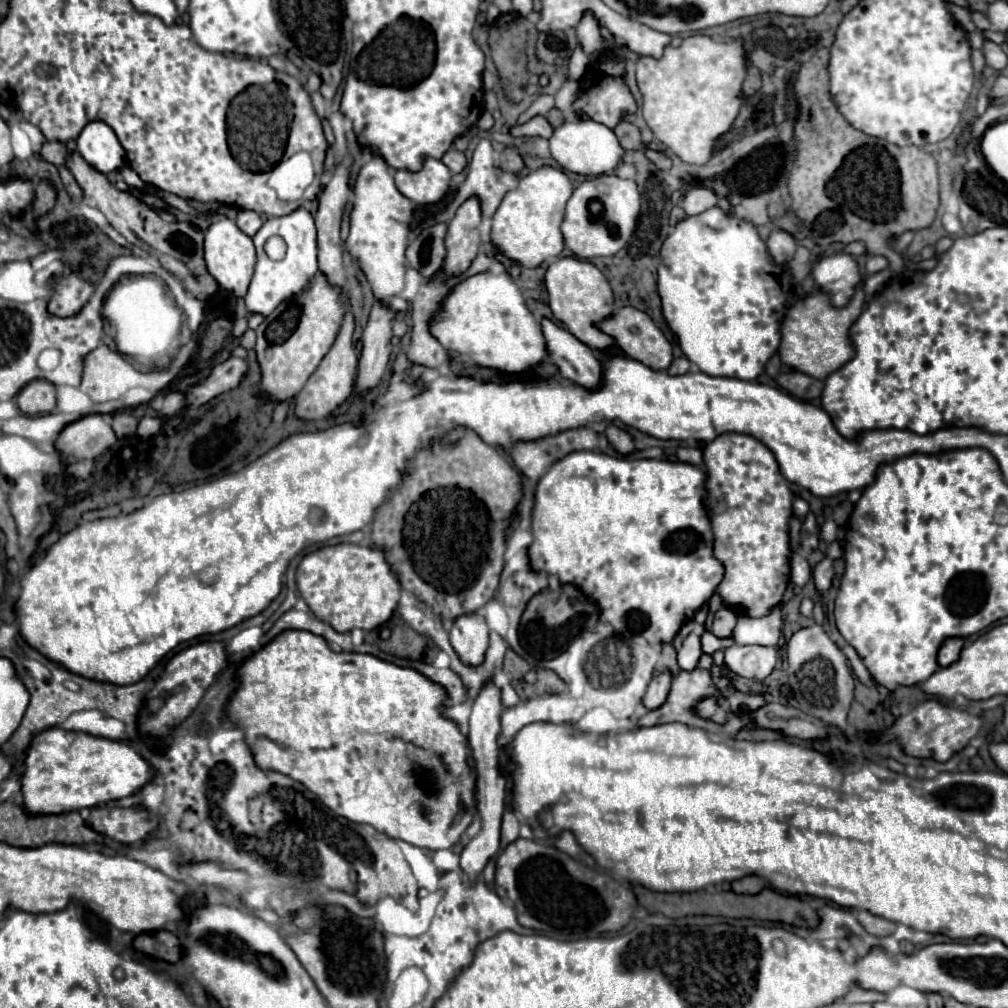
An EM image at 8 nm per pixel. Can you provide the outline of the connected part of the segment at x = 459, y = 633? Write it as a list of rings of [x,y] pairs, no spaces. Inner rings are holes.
[[[464,613],[454,619],[450,643],[460,659],[468,665],[480,665],[488,647],[488,627],[478,613]]]

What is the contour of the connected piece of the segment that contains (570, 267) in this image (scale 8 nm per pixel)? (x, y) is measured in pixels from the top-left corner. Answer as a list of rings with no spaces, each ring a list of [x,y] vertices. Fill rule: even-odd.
[[[560,257],[554,263],[550,263],[550,267],[546,269],[544,285],[550,297],[550,309],[554,317],[562,321],[576,339],[580,339],[592,349],[606,349],[608,345],[612,345],[610,337],[594,329],[594,321],[602,321],[602,317],[610,317],[614,305],[610,283],[596,265],[576,257]]]

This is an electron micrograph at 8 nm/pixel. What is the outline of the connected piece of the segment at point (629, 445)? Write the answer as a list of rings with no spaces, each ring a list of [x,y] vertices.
[[[610,425],[610,427],[606,429],[606,437],[608,437],[608,441],[612,443],[612,447],[614,447],[620,455],[630,455],[630,453],[634,451],[634,441],[632,441],[632,437],[630,437],[626,431],[622,431],[620,427]]]

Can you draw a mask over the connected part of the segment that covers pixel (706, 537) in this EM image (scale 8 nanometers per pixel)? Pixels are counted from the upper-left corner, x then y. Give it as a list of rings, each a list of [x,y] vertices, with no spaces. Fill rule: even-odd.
[[[574,451],[570,457],[556,461],[550,471],[542,477],[536,489],[536,505],[532,511],[532,531],[534,543],[530,545],[530,561],[534,569],[544,571],[548,575],[558,575],[562,583],[574,581],[574,585],[582,585],[598,605],[602,605],[602,621],[612,623],[614,627],[624,627],[632,635],[642,635],[650,643],[672,641],[672,637],[680,631],[680,627],[694,619],[696,611],[710,601],[720,581],[724,579],[724,565],[714,557],[712,549],[712,521],[706,511],[706,473],[704,469],[682,463],[682,461],[660,461],[660,459],[616,459],[604,453],[594,451]]]

